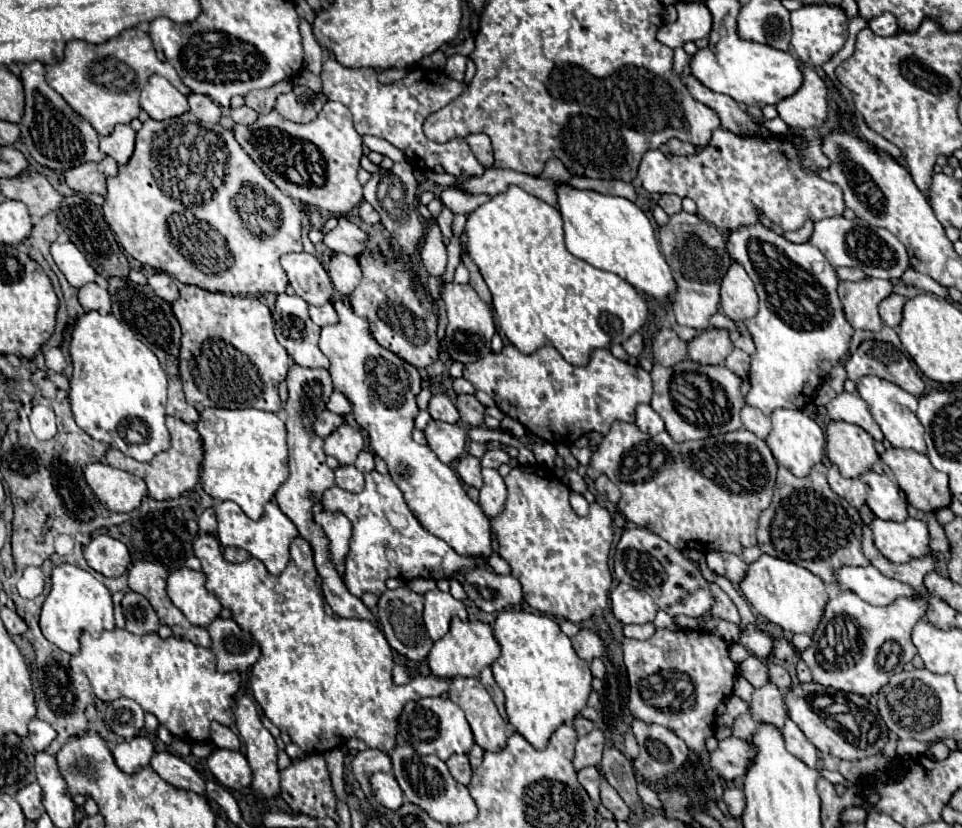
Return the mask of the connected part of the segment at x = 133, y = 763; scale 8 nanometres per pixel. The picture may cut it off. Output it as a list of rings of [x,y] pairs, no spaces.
[[[134,736],[132,740],[124,740],[114,746],[110,744],[110,750],[118,766],[128,774],[138,772],[154,756],[154,744],[148,736]]]

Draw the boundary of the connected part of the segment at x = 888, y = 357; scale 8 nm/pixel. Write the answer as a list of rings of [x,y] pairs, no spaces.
[[[864,340],[846,360],[846,372],[854,382],[858,382],[862,376],[872,374],[898,384],[914,396],[920,396],[924,392],[920,374],[912,368],[910,360],[890,342]]]

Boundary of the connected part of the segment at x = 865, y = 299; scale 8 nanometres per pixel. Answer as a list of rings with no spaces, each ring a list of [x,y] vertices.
[[[864,278],[860,282],[840,282],[838,296],[844,306],[844,314],[852,328],[878,332],[882,320],[878,316],[878,304],[894,290],[890,280]]]

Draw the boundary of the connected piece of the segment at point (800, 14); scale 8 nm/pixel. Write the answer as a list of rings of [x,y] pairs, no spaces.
[[[802,6],[792,12],[792,48],[806,66],[820,66],[830,60],[832,54],[842,50],[848,38],[848,18],[838,6]]]

